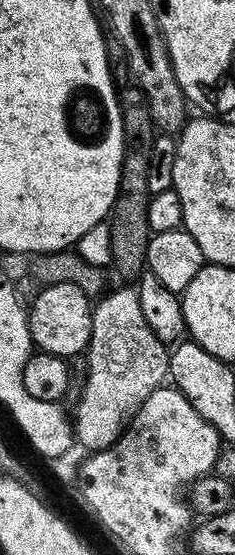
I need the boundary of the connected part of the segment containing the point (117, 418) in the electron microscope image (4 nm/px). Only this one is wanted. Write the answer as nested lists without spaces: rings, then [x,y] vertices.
[[[123,285],[108,290],[94,304],[91,312],[91,339],[87,342],[87,384],[73,411],[73,435],[88,452],[112,447],[127,429],[139,406],[169,375],[169,351],[157,333],[149,329],[145,313],[141,313],[139,292]]]

